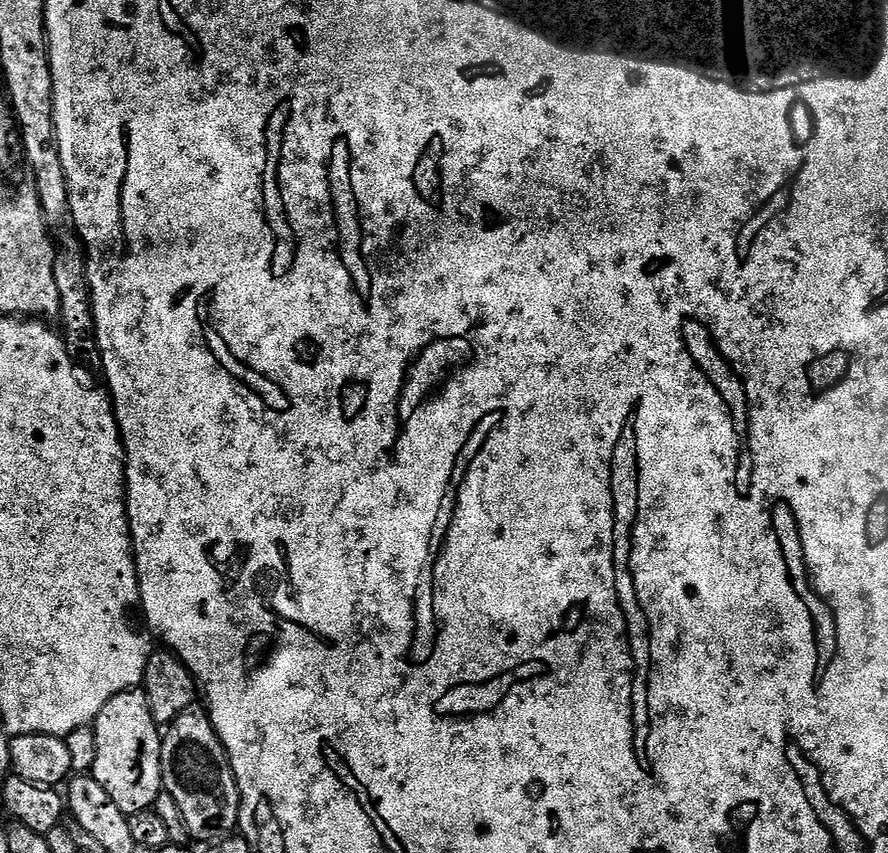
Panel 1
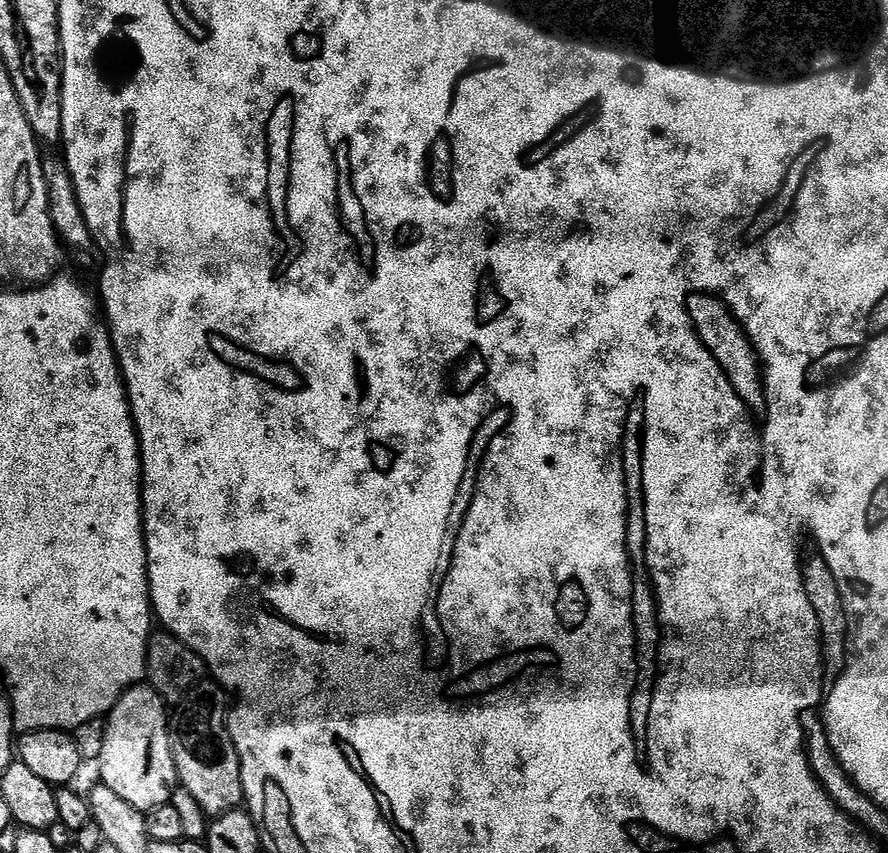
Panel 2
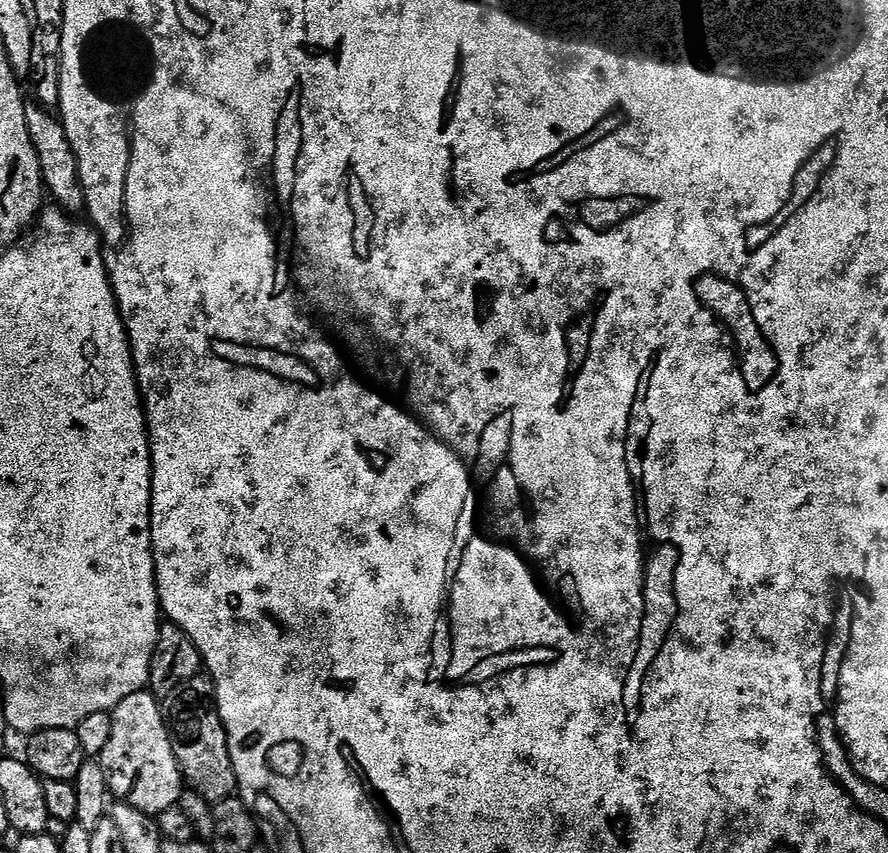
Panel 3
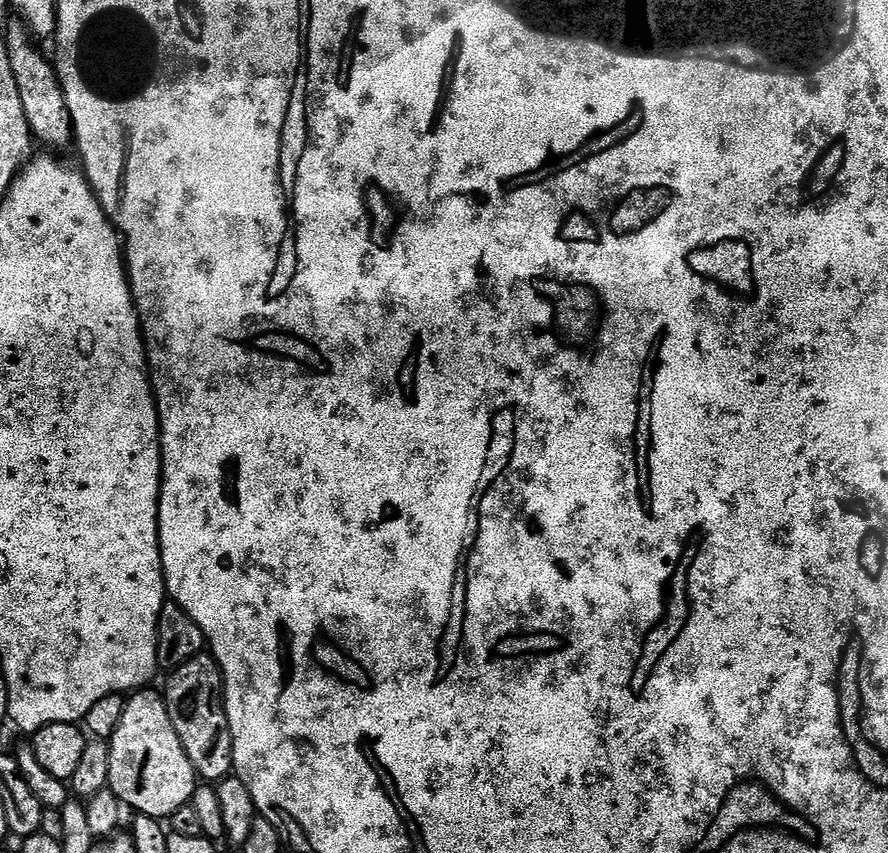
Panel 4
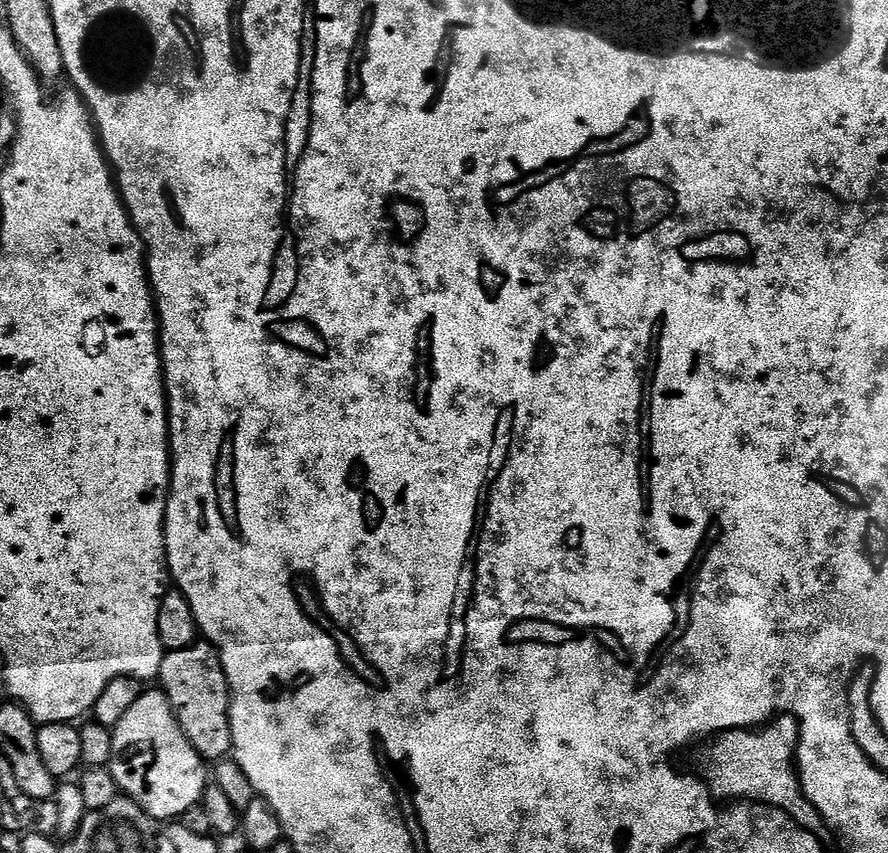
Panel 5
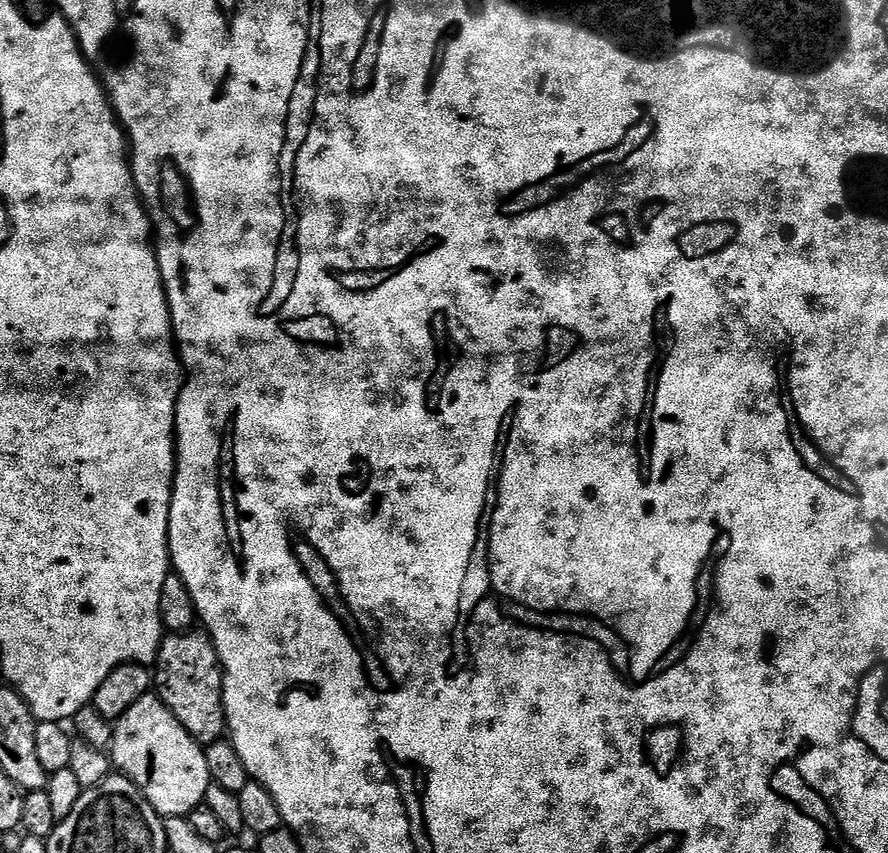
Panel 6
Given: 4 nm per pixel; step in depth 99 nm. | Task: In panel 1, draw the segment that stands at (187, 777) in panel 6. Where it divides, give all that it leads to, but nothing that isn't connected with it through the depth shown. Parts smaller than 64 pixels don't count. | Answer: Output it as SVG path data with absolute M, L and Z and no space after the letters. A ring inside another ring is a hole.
M133 690L110 698L94 721L98 758L94 758L90 774L128 817L152 808L164 786L162 732L156 729L158 722L152 716L149 693L145 692Z

